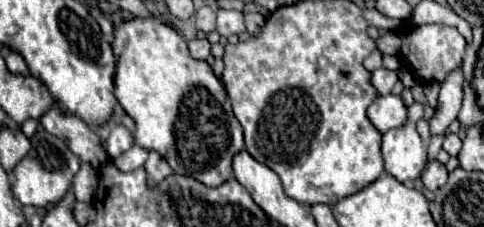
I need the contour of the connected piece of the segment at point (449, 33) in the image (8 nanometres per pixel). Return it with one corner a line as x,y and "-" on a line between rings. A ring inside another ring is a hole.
442,24
414,26
414,28
406,30
406,32
398,30
398,36
402,40
400,54
408,62
408,68
414,74
414,78
418,78
420,82
438,82
438,84
442,84
452,70
462,66
466,40
452,26
442,26

